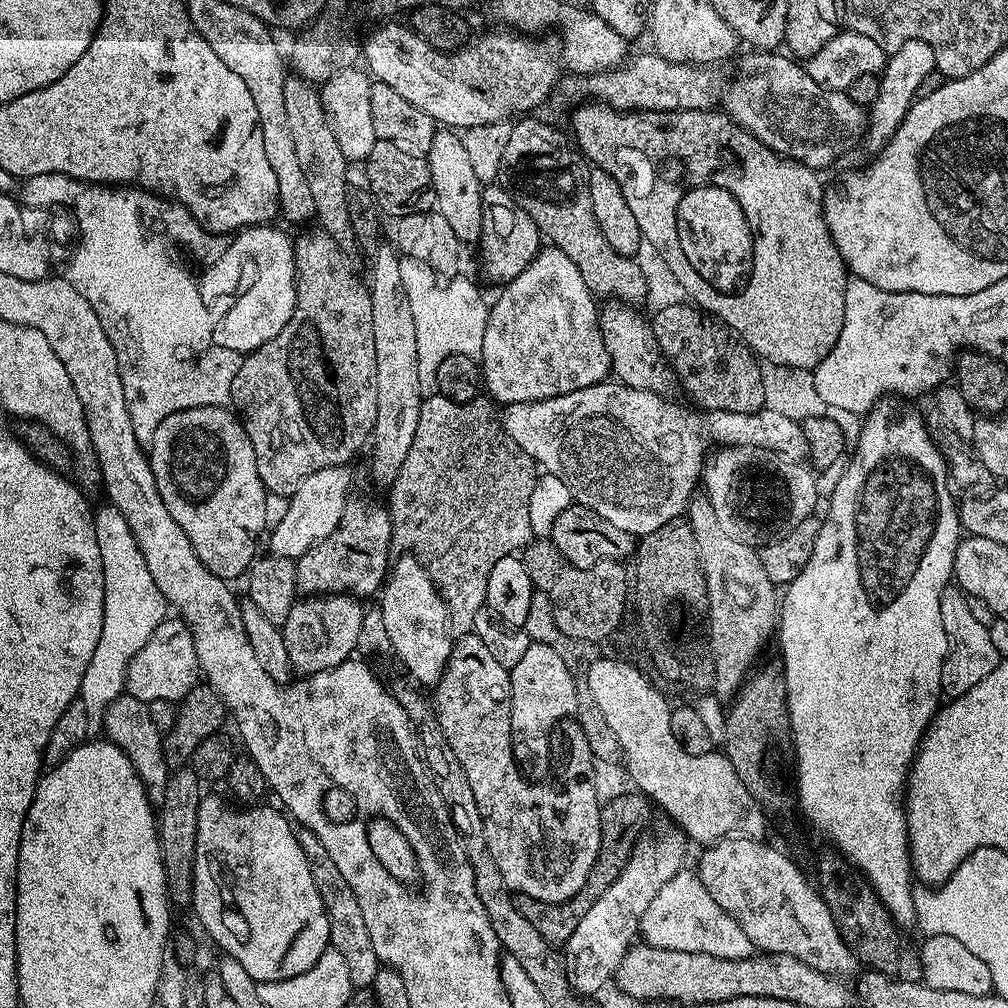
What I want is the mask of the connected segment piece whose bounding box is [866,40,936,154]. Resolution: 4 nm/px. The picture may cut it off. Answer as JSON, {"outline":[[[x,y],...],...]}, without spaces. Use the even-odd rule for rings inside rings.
{"outline":[[[911,40],[898,46],[898,50],[887,57],[884,71],[879,73],[880,93],[870,109],[870,119],[866,133],[866,145],[872,154],[879,153],[887,144],[898,126],[906,118],[908,107],[917,99],[918,93],[925,87],[924,79],[936,72],[936,55],[930,46],[921,40]]]}

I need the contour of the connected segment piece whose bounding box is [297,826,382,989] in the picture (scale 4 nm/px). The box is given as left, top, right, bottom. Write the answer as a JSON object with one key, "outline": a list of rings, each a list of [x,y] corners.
{"outline":[[[306,827],[297,829],[299,845],[303,854],[306,855],[306,862],[309,863],[310,874],[313,875],[314,886],[322,897],[323,905],[326,908],[327,921],[330,922],[329,945],[334,947],[346,961],[350,982],[353,989],[371,988],[374,978],[381,970],[381,962],[374,953],[373,942],[370,941],[370,932],[363,921],[362,908],[358,905],[358,898],[354,890],[347,884],[346,878],[340,873],[334,858],[326,846],[319,841],[318,836]]]}

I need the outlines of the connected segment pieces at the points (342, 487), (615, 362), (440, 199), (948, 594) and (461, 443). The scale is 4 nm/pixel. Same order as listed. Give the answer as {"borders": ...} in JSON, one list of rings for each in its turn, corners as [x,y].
{"borders":[[[[348,466],[323,468],[307,476],[297,488],[292,489],[286,515],[282,517],[282,522],[278,522],[277,528],[270,532],[273,557],[297,561],[302,554],[306,554],[306,550],[334,534],[353,491],[350,469]]],[[[608,302],[605,305],[599,309],[598,315],[600,333],[611,358],[613,377],[632,389],[647,388],[656,395],[670,395],[673,389],[677,389],[678,381],[675,372],[660,352],[649,321],[645,317],[643,319],[631,305],[619,302]]],[[[438,130],[427,156],[432,179],[431,195],[436,196],[435,211],[440,212],[454,230],[461,245],[475,245],[482,234],[484,211],[482,210],[482,185],[470,163],[470,157],[462,146],[460,136],[452,130]]],[[[948,583],[942,590],[940,609],[942,626],[948,639],[948,653],[942,666],[940,690],[945,697],[955,698],[966,694],[970,686],[978,686],[978,682],[982,682],[982,678],[986,678],[990,670],[998,667],[1002,657],[998,654],[998,650],[994,650],[994,642],[990,642],[988,626],[982,625],[970,614],[966,593],[955,583]]],[[[439,394],[423,397],[420,401],[420,413],[418,414],[418,431],[414,433],[414,442],[410,442],[410,450],[406,453],[406,462],[402,462],[402,470],[398,470],[398,478],[390,485],[392,492],[386,501],[386,507],[392,513],[392,527],[395,535],[404,540],[412,540],[411,551],[417,560],[427,567],[430,578],[434,586],[440,592],[441,598],[448,606],[448,615],[454,621],[454,628],[457,633],[464,634],[469,631],[474,622],[474,614],[478,614],[480,608],[486,604],[486,582],[490,578],[490,570],[494,570],[494,562],[498,558],[506,558],[519,553],[528,547],[533,539],[530,530],[530,490],[534,490],[534,482],[538,475],[538,465],[536,461],[529,458],[526,450],[514,442],[504,433],[504,428],[500,425],[498,408],[487,395],[481,394],[475,400],[459,404],[450,398]]]]}

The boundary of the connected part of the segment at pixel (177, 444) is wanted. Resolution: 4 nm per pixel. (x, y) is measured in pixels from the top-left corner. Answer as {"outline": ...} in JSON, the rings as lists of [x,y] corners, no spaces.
{"outline":[[[203,404],[170,414],[170,418],[162,418],[158,430],[154,430],[150,447],[146,455],[158,494],[162,494],[166,510],[170,510],[170,518],[174,518],[174,522],[182,526],[186,538],[190,538],[206,570],[225,578],[243,577],[257,559],[256,539],[265,531],[266,489],[262,478],[258,478],[254,446],[250,446],[250,438],[235,411],[218,404]]]}

